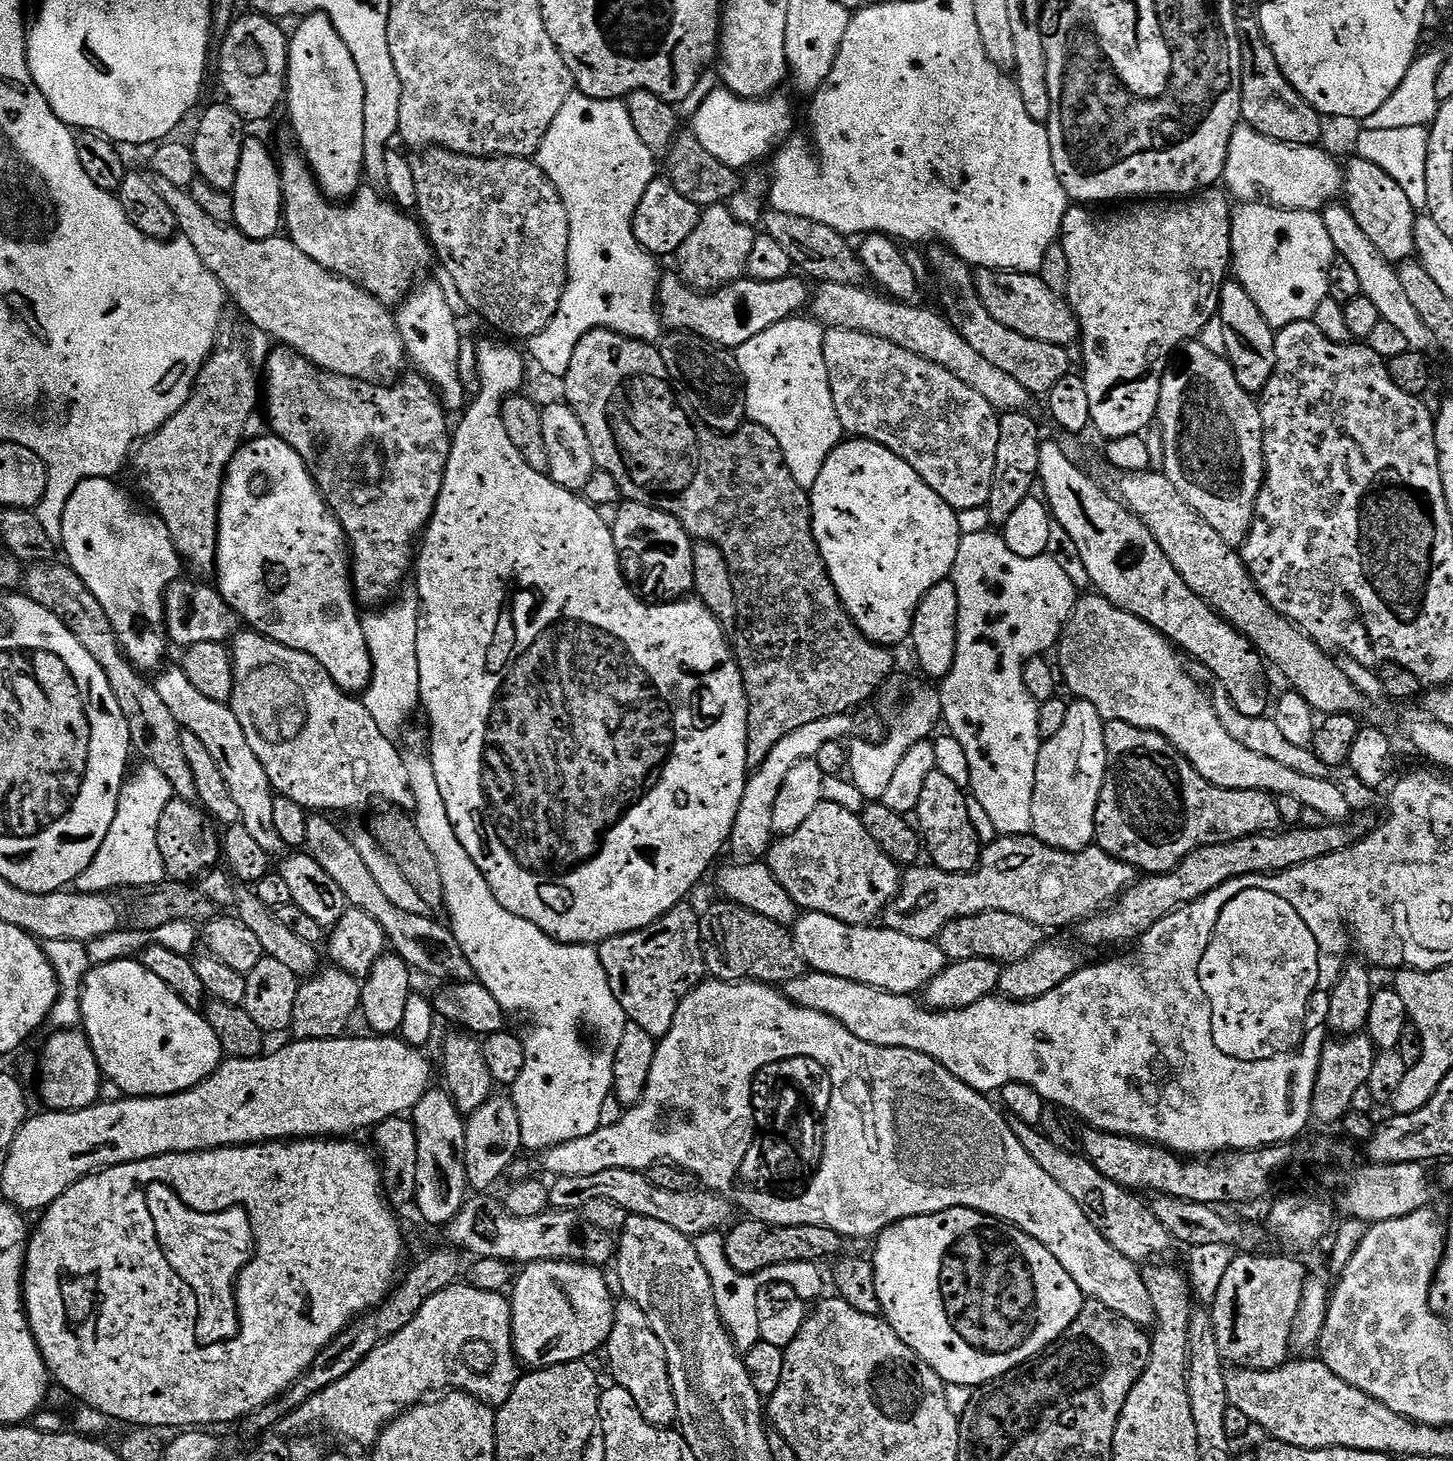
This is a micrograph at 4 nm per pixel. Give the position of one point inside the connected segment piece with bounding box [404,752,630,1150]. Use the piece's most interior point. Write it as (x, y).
(560, 988)

